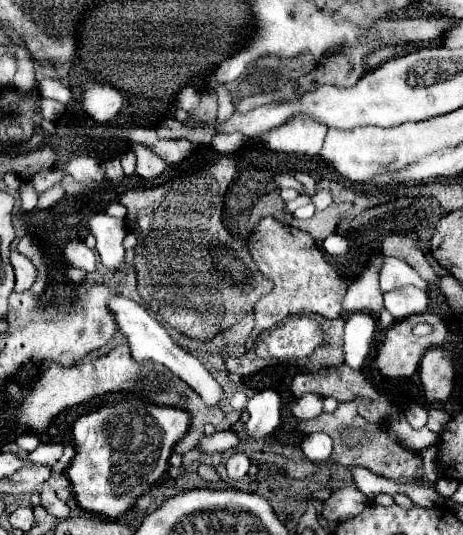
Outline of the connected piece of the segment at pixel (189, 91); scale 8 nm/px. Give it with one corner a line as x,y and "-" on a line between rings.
184,87
182,89
182,93
178,93
178,101
176,101
176,105
180,107
180,109
184,109
184,111
190,111
190,109
194,109
198,105
200,101
200,92
196,91
194,87

